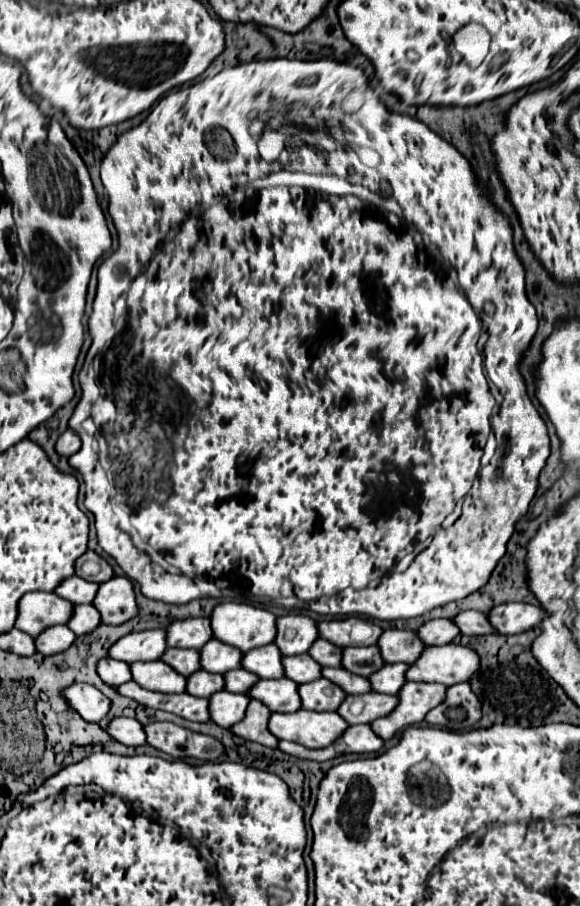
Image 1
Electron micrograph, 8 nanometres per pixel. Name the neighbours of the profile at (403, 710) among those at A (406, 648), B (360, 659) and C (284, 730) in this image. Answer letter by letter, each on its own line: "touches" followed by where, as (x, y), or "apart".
A: apart
B: apart
C: apart

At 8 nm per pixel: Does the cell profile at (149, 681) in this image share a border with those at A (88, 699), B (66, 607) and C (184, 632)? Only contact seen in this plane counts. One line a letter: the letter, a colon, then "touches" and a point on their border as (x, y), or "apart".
A: apart
B: apart
C: apart

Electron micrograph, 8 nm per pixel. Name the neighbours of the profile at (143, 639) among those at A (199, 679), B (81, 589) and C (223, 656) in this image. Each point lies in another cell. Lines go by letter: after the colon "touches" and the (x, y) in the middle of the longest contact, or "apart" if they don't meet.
A: apart
B: apart
C: apart

